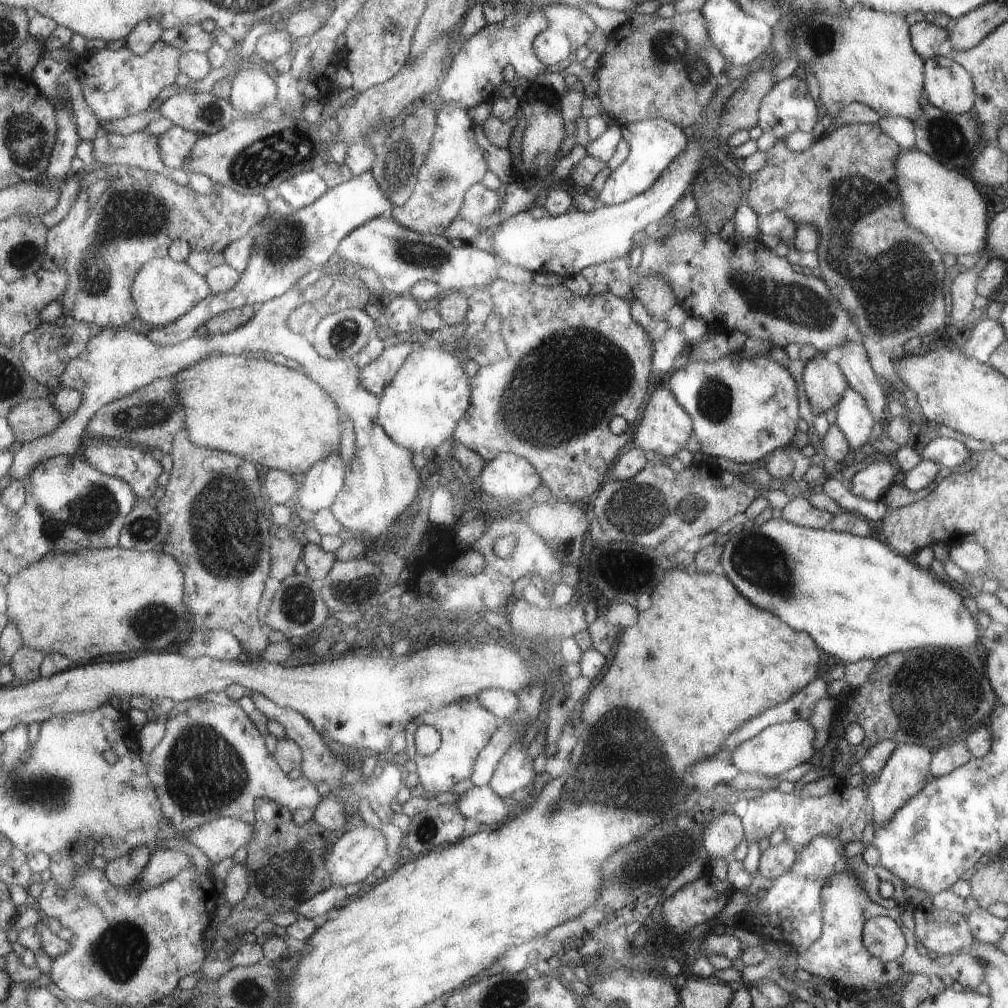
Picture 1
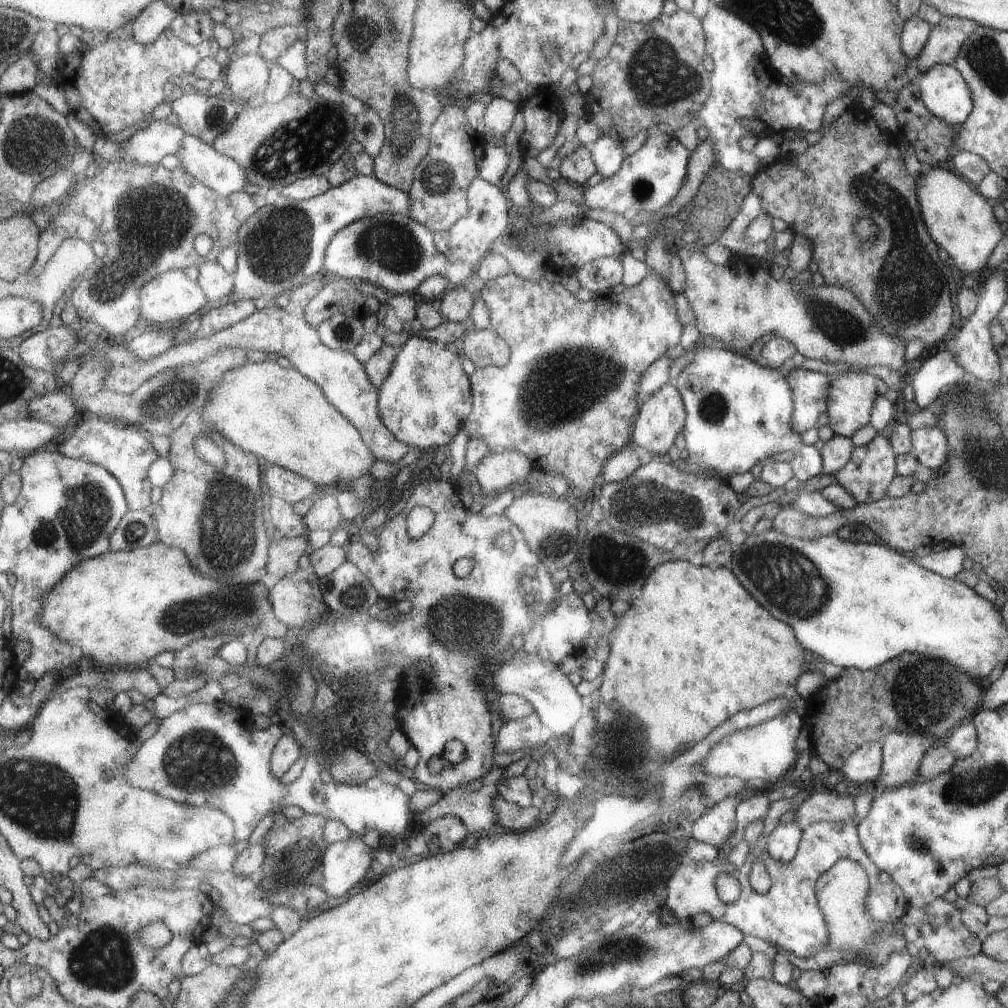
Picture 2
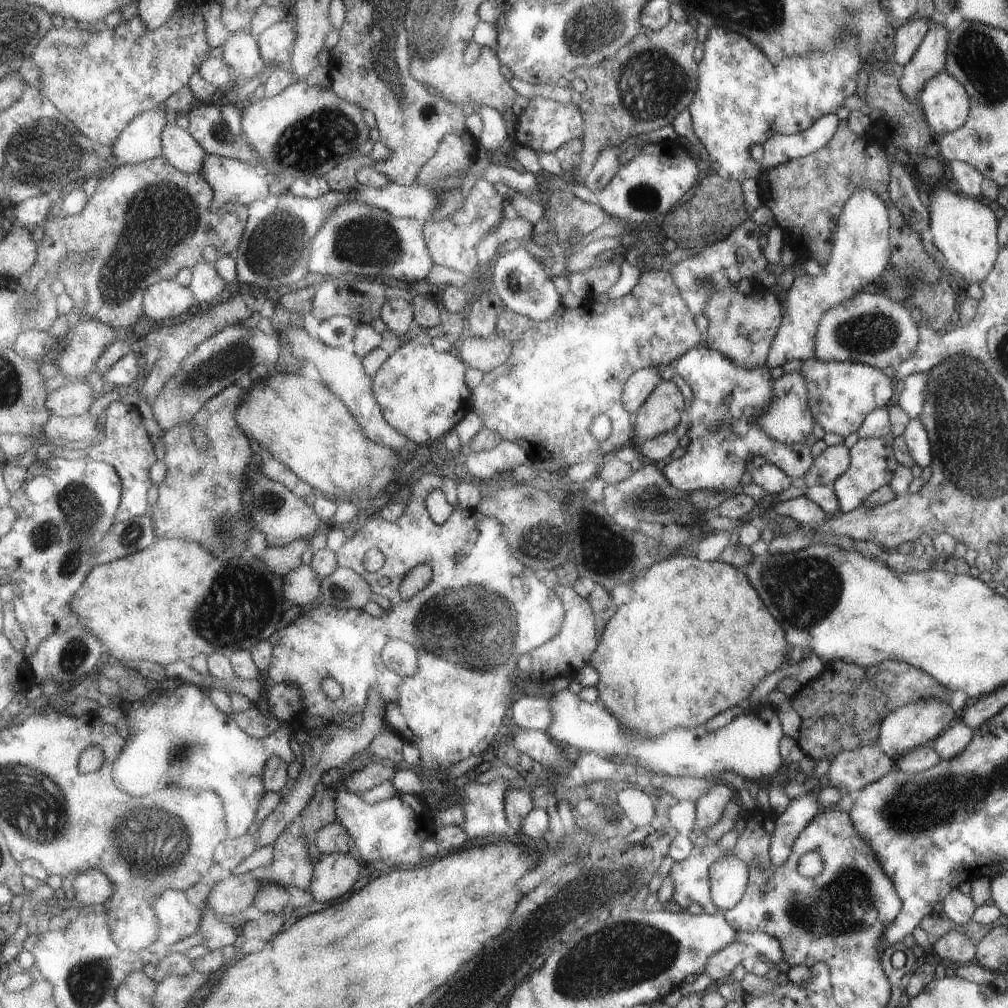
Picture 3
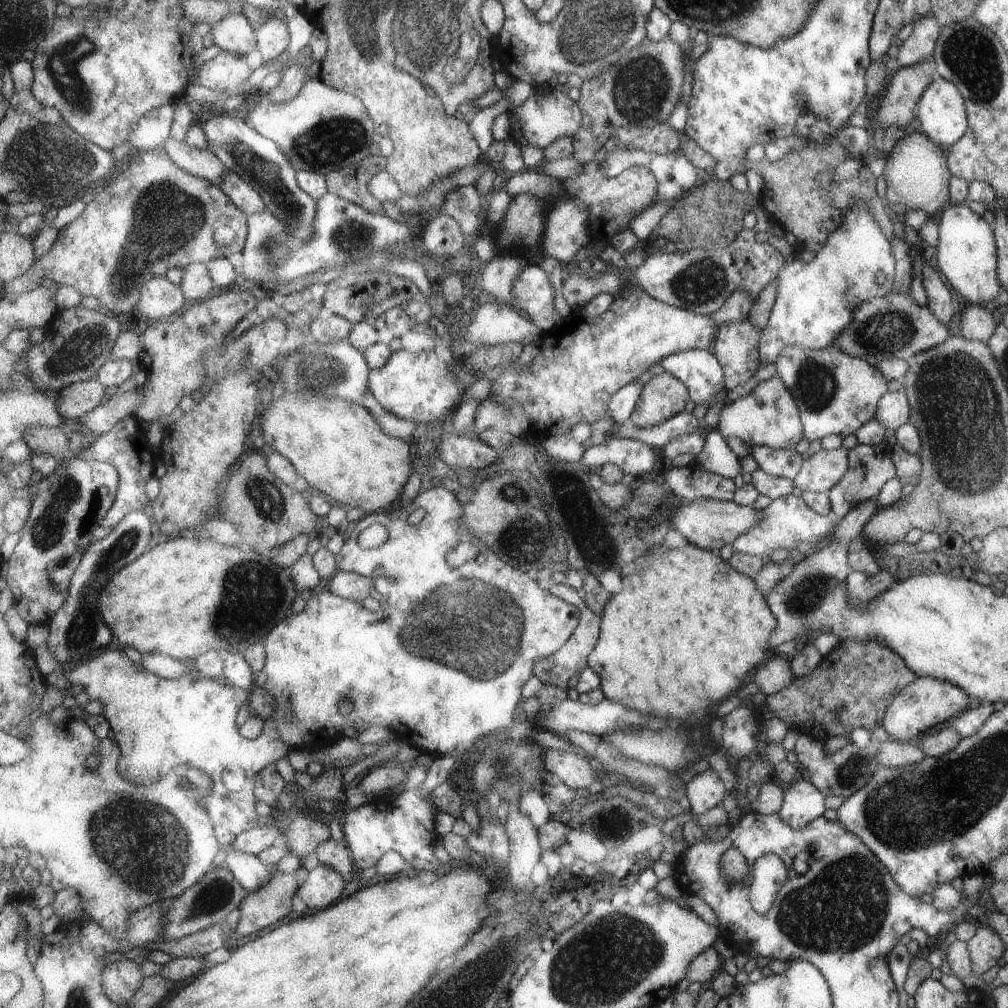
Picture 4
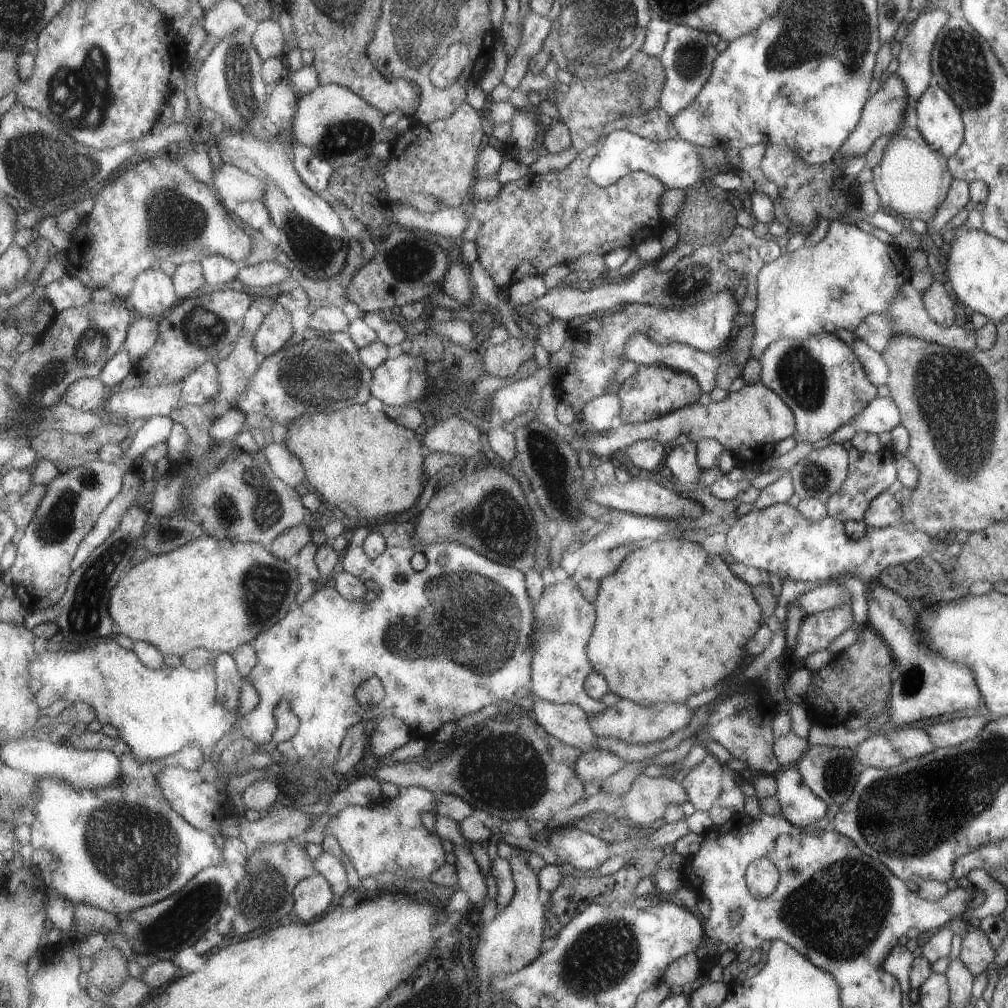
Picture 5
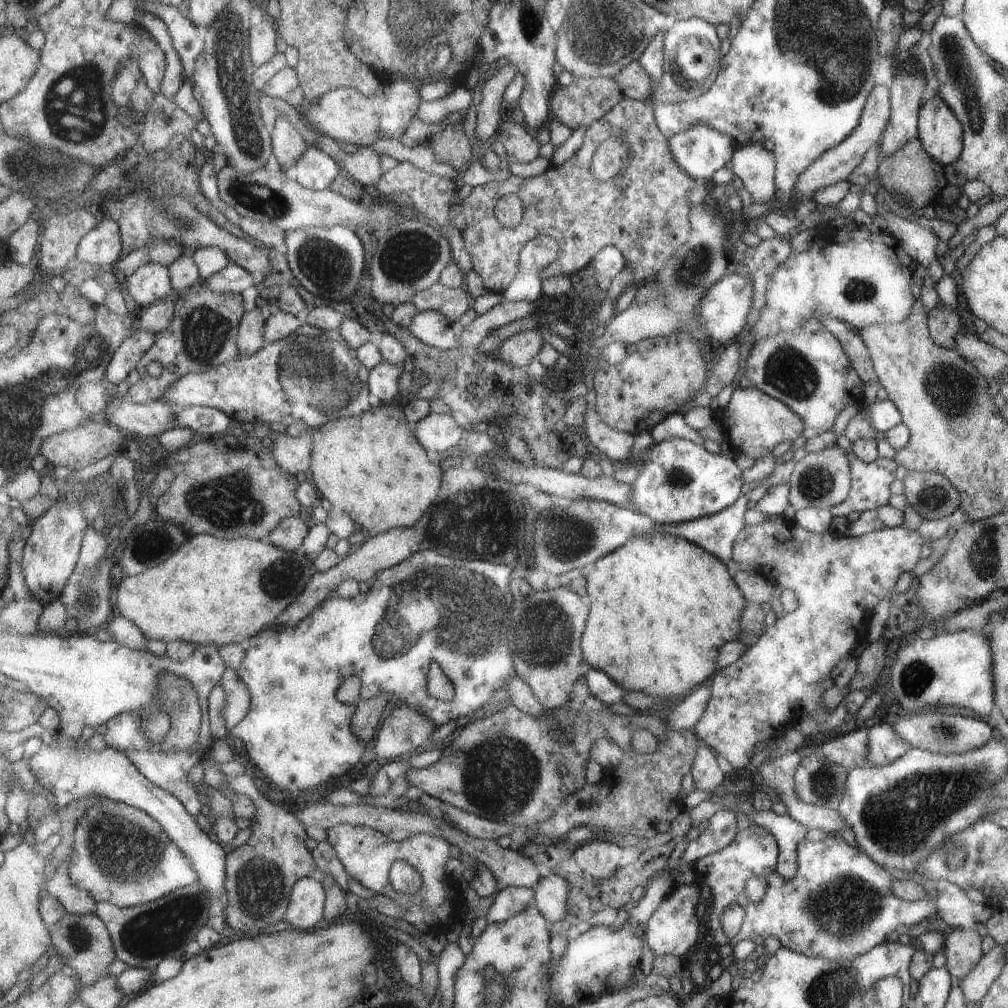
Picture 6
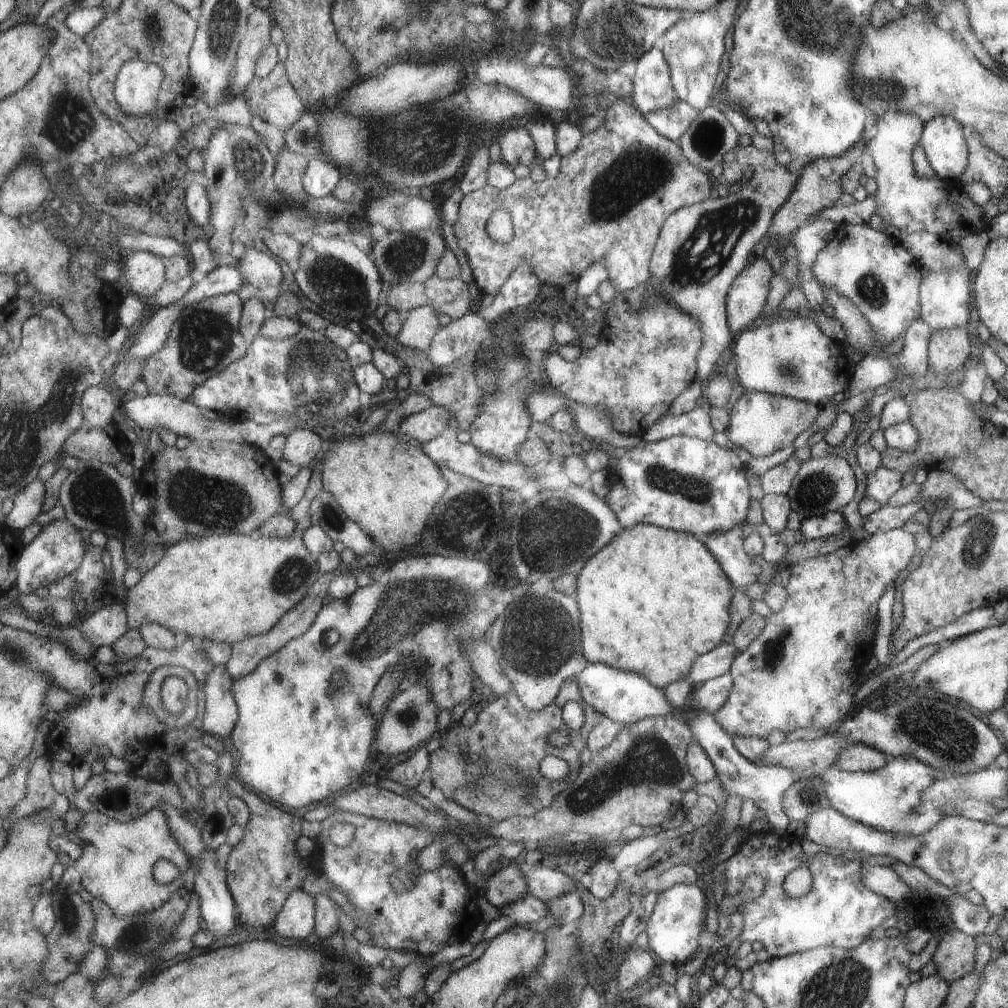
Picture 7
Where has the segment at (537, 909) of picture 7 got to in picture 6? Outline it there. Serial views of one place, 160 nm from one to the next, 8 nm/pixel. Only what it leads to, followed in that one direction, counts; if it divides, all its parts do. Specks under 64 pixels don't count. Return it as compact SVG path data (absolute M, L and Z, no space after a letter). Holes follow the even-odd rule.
M509 885L497 894L493 904L486 914L487 924L498 923L518 915L534 902L533 888Z

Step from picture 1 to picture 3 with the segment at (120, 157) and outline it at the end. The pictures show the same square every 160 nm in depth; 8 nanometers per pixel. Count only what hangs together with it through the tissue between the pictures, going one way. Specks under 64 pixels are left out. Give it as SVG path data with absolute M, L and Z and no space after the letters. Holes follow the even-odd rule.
M167 124L163 130L162 150L165 159L178 170L187 173L201 173L205 164L206 151L201 144L175 124Z

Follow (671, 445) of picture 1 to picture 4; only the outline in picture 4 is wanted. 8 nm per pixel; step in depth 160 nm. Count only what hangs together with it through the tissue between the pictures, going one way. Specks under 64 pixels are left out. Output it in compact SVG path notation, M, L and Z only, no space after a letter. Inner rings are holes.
M663 371L658 375L648 376L645 378L641 400L630 419L635 423L635 426L643 428L661 425L662 422L679 413L679 410L687 404L687 393L687 387L675 377L673 371Z

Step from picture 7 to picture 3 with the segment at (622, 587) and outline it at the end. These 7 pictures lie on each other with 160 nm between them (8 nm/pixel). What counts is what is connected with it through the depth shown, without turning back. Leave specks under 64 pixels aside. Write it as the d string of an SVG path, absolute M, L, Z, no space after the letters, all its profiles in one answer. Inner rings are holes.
M669 556L663 562L657 562L653 568L649 568L649 572L645 574L643 580L633 582L631 584L633 590L633 598L629 604L623 604L619 608L619 612L611 618L611 622L607 624L607 630L603 634L603 638L599 640L599 650L595 650L594 656L591 657L590 665L594 666L600 674L598 682L599 702L601 702L609 712L613 713L621 725L633 728L637 732L643 732L645 736L661 736L667 730L679 726L679 728L695 728L705 724L709 718L713 718L715 714L719 714L725 708L731 708L735 704L739 704L741 700L745 700L749 696L749 692L753 687L763 680L767 674L771 674L773 670L777 670L788 664L787 651L790 646L784 637L783 627L779 626L771 614L765 610L765 606L761 604L759 596L755 594L755 590L749 586L749 582L745 580L745 574L729 564L723 562L699 562L697 558L687 558L687 556Z

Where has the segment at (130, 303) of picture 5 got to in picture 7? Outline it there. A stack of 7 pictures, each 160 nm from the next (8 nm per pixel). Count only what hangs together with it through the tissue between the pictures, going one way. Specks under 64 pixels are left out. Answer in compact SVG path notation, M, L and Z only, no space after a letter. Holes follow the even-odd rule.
M137 250L134 254L123 254L121 261L127 288L144 300L155 296L167 282L166 258Z

